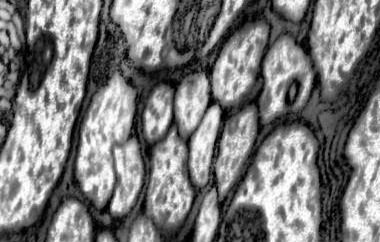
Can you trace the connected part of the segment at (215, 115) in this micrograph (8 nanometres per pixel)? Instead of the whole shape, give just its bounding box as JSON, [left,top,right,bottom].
[188,102,224,190]

